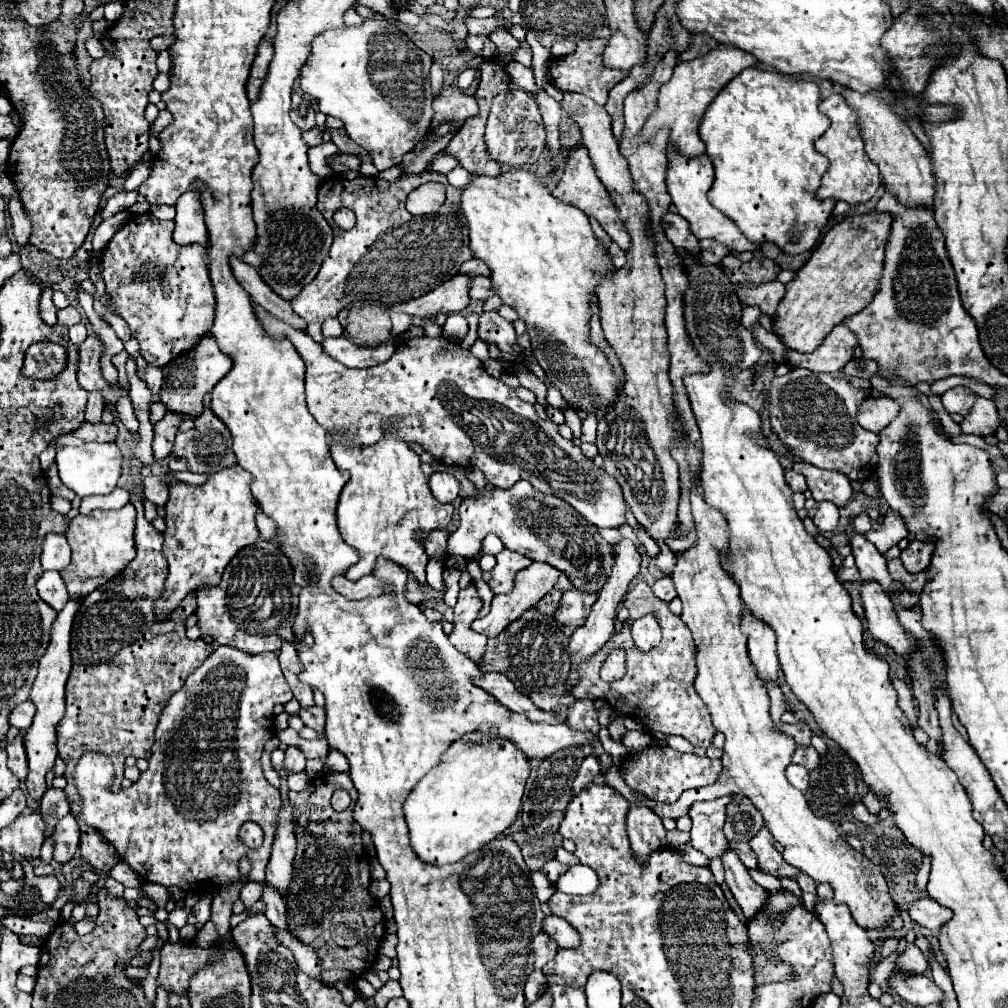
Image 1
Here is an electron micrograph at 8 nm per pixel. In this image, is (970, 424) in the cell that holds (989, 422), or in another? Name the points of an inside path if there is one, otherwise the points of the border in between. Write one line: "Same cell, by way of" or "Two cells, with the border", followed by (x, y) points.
Same cell, by way of (980, 422)

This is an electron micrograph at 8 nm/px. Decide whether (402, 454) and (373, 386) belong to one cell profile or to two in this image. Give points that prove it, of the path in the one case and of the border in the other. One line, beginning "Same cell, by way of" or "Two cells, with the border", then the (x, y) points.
Two cells, with the border (348, 442), (359, 447), (378, 443), (382, 439), (382, 430), (386, 420), (392, 416), (399, 416), (402, 418), (398, 428), (399, 437), (410, 444)

